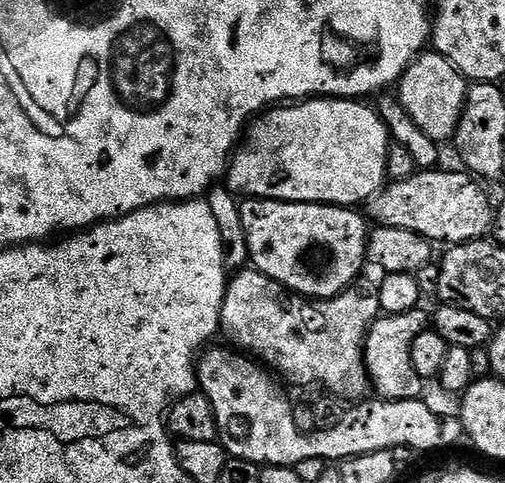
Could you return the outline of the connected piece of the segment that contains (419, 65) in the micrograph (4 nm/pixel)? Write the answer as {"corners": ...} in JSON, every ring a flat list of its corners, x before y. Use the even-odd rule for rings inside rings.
{"corners":[[424,51,412,61,411,65,401,75,397,83,397,100,400,107,429,135,429,139,440,143,450,142,457,131,457,123,461,119,461,111,465,107,465,99,469,82,439,53]]}

